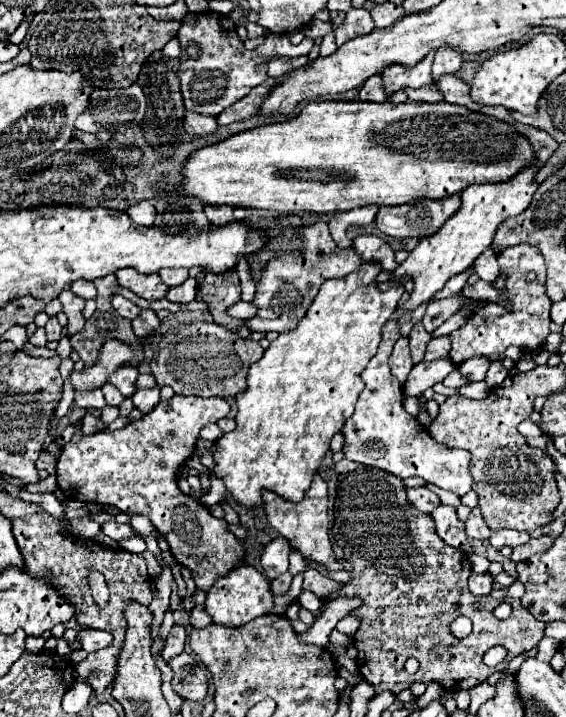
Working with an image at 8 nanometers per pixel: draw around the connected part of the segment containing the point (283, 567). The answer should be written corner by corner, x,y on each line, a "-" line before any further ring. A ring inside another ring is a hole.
276,537
262,549
262,567
270,579
276,579
284,571
288,571
288,539

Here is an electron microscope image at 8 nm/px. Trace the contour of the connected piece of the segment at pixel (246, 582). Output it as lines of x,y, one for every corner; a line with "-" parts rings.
240,565
232,569
228,575
220,577
208,591
206,591
206,611
218,625
226,627
240,627
254,617
272,613
272,593
266,577
258,573
252,565

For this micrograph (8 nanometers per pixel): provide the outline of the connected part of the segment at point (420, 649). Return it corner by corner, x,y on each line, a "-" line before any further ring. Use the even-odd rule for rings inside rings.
342,459
336,463
336,473
338,473
338,493
336,493
336,503
334,503
334,527
332,535
336,543
344,549
344,557
352,563
352,579
344,583
338,589
338,597
358,597
362,599
362,607
352,611
350,615
360,617
360,627
354,633
354,647
358,649
358,673
374,685
376,693
380,691
392,691
398,693
414,681
430,683
430,681
440,681
444,689
448,691
458,691
458,689
470,689
482,681
486,681
492,673
502,671
502,667
490,669
484,665
482,655
494,647
502,645
508,651
506,661
530,651
534,645
540,643
544,637
544,623
540,623
534,615
530,615
520,599
512,599
512,615
504,621
496,619
492,614
494,607
505,599
493,599
492,597
478,597
468,591
468,575
472,573
470,561
462,551
456,551
454,547
448,547
438,535
436,527
432,523
432,517
426,513
420,513
408,503
404,485
400,479
394,475
374,469
374,467
364,467
354,461
-
472,603
480,603
480,611
470,611
-
466,615
474,623
474,631
464,637
456,639
450,631
450,625
456,617
-
406,659
418,659
420,669
416,675
408,675
404,671

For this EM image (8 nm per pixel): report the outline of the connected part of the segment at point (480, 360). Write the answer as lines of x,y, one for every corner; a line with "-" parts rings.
472,357
468,361
464,361
458,371
468,379
468,381
482,381
486,371
490,367
490,361
486,357

